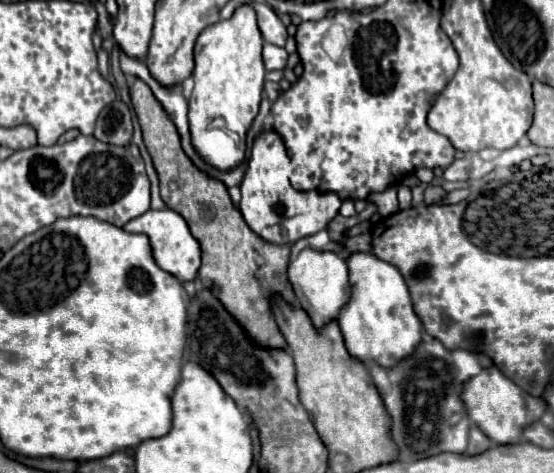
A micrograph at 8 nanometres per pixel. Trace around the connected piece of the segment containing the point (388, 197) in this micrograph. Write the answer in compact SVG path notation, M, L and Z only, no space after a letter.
M389 186L383 192L373 192L373 194L369 194L367 200L377 206L381 216L391 216L399 210L397 208L397 186Z

